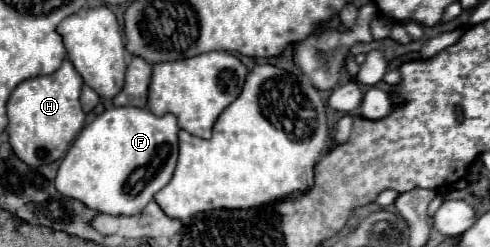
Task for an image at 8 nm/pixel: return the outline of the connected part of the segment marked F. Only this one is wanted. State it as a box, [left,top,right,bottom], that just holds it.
[55,107,177,215]

